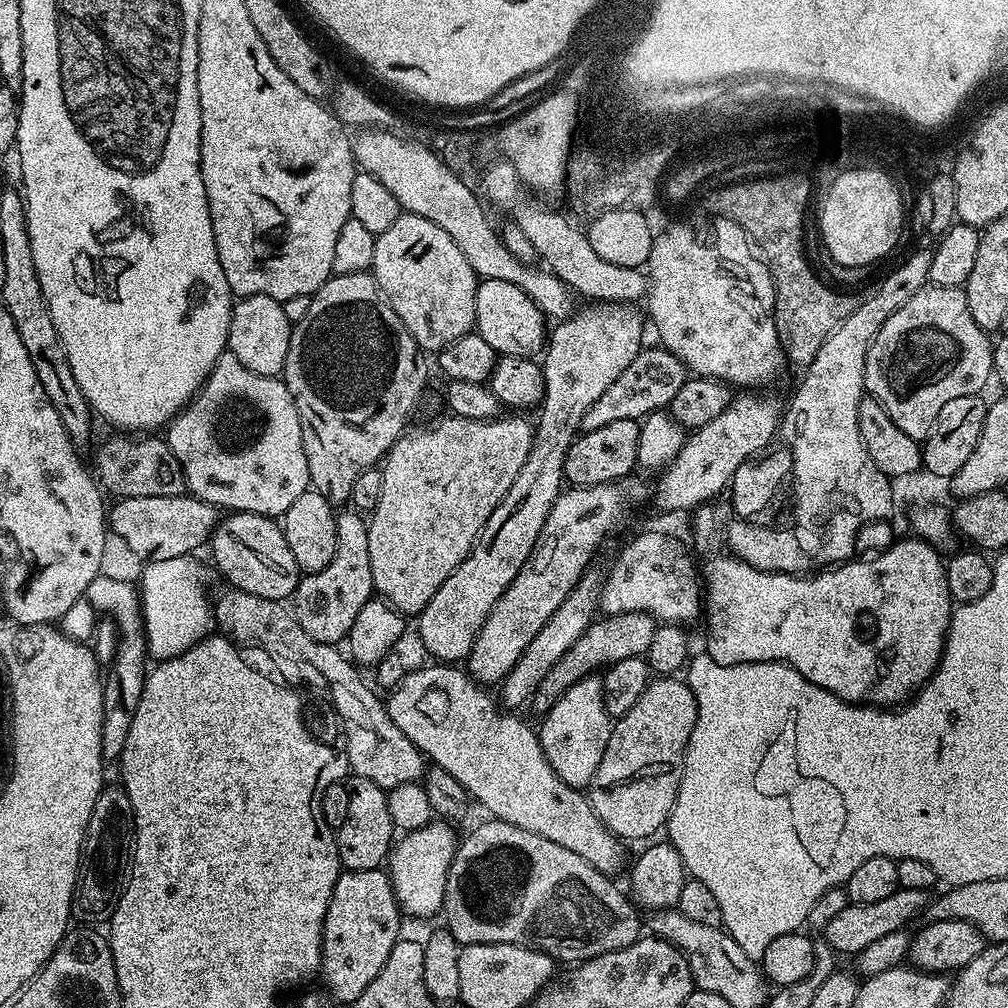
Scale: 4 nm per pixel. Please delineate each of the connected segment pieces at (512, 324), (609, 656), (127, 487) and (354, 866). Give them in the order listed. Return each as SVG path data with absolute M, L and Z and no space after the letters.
M481 279L476 286L476 327L486 342L500 356L535 357L545 347L546 317L526 293L514 282Z
M631 612L597 619L582 634L582 638L578 638L578 642L574 642L574 646L570 646L570 650L566 650L558 662L554 662L554 667L546 673L546 678L542 678L534 697L537 713L549 712L554 702L558 702L558 698L562 698L562 694L566 694L566 690L570 690L570 686L574 686L574 682L583 676L599 673L610 664L622 662L622 658L644 656L650 642L654 642L657 627L658 622L651 612Z
M112 434L116 436L108 436L104 441L101 442L100 445L96 448L96 468L94 464L94 475L103 491L105 493L111 494L113 492L113 497L123 498L125 496L133 496L134 498L142 498L145 496L146 498L158 498L159 496L182 496L185 495L186 485L184 482L184 471L182 470L182 466L178 462L178 458L174 458L174 454L170 450L168 446L167 439L160 438L160 440L148 440L152 438L145 438L140 434Z
M355 774L347 777L347 784L348 805L344 808L344 821L340 828L338 824L335 829L338 858L341 865L350 872L381 867L387 861L394 843L387 791Z

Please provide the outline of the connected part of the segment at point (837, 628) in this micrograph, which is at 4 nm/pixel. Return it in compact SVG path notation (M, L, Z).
M911 538L912 540L900 540L892 544L881 556L873 560L859 560L853 558L845 563L829 566L823 570L817 570L811 574L793 574L790 572L767 572L750 566L745 560L739 560L737 556L723 554L716 556L702 564L702 592L706 599L702 604L702 620L708 623L708 648L706 655L714 658L722 666L734 666L735 664L749 664L750 662L770 662L779 660L791 664L802 678L830 690L838 698L842 698L848 704L862 704L865 706L900 706L912 699L929 678L936 672L940 665L940 659L944 653L944 639L948 636L948 623L952 621L952 609L954 601L944 573L946 564L933 545L925 540Z

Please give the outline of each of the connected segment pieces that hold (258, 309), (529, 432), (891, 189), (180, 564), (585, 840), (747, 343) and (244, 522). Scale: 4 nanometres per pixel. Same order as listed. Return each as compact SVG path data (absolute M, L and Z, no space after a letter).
M254 294L253 296L245 296L237 299L232 305L232 313L230 314L230 330L228 331L228 347L227 351L234 354L234 358L238 358L238 362L242 362L242 366L246 366L246 370L254 370L254 374L262 374L263 376L279 377L283 373L286 366L286 350L290 350L290 338L292 337L292 324L286 318L286 310L281 301L270 298L266 294Z
M444 414L441 420L436 420L433 424L428 424L425 428L416 428L405 431L404 435L398 437L388 455L382 461L382 494L378 498L378 506L370 513L368 520L368 537L370 538L370 574L372 575L372 586L377 597L383 598L401 614L419 614L438 594L438 586L454 574L454 570L472 552L472 545L480 536L480 531L486 526L490 514L502 502L506 490L510 490L510 485L514 483L514 478L518 478L518 470L522 470L522 462L526 462L526 454L530 454L530 446L534 435L534 424L527 420L524 414L504 414L495 420L471 420L451 414Z
M852 166L839 173L840 177L828 188L820 208L820 236L828 247L830 260L842 266L872 266L875 260L888 256L900 240L904 228L904 200L896 189L897 181L878 167Z
M195 555L166 558L166 562L147 561L140 572L138 591L140 611L144 613L144 637L148 640L148 655L153 661L169 660L190 650L199 640L207 638L214 628L214 604L204 597L200 585L200 564Z
M436 662L431 665L433 668L416 668L405 671L404 676L396 687L391 689L386 696L386 707L390 718L394 722L394 726L398 726L398 730L402 730L402 734L406 734L406 738L410 738L410 742L414 742L414 746L423 752L425 757L435 767L446 770L446 774L450 774L450 778L458 778L458 782L462 782L462 786L468 789L468 795L473 801L476 800L482 807L488 811L489 817L501 820L502 822L510 822L514 826L522 826L522 830L530 830L534 834L542 834L542 838L550 838L550 842L558 842L558 846L566 846L566 850L574 850L574 854L578 854L578 858L586 858L586 862L590 862L590 866L594 866L598 871L603 872L605 876L612 878L617 874L616 871L624 864L624 848L625 841L615 836L603 822L598 818L598 814L594 814L592 803L588 801L587 795L579 788L572 788L566 782L562 782L562 778L558 778L558 774L550 766L550 762L546 758L546 754L540 745L540 737L537 729L532 728L524 720L519 720L519 715L513 714L511 711L505 710L498 703L497 697L492 696L487 687L478 680L473 680L471 675L463 667L449 666L444 662Z
M708 218L705 224L670 225L652 241L646 275L649 279L647 319L651 327L652 324L656 327L662 347L676 355L689 373L720 380L733 389L740 388L736 390L760 390L786 364L776 329L776 287L772 275L768 273L767 263L750 247L747 234L734 221Z
M253 512L225 515L212 532L211 548L217 570L231 587L281 602L295 593L302 573L298 562L294 562L294 554L290 554L290 546L286 546L283 527L273 517Z

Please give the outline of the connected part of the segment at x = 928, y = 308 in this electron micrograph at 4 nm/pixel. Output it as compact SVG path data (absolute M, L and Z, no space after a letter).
M929 283L880 324L866 354L864 391L884 407L902 434L923 442L946 402L983 393L993 376L993 341L970 315L963 287Z

